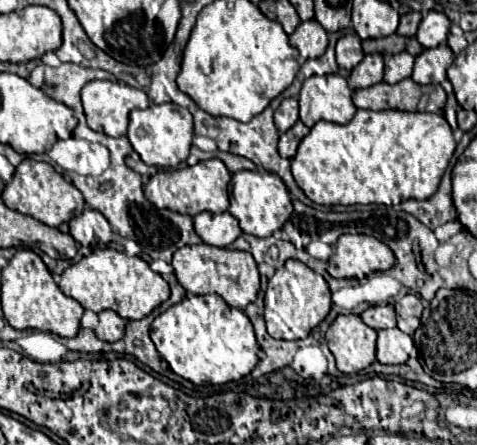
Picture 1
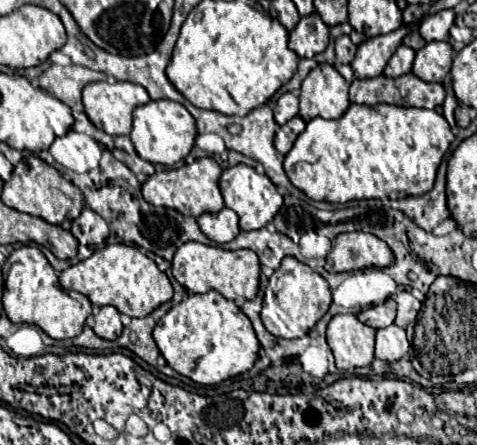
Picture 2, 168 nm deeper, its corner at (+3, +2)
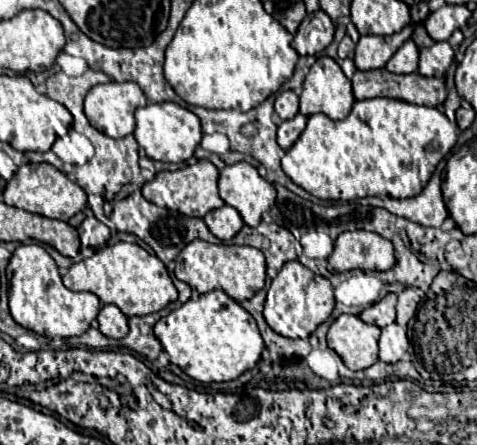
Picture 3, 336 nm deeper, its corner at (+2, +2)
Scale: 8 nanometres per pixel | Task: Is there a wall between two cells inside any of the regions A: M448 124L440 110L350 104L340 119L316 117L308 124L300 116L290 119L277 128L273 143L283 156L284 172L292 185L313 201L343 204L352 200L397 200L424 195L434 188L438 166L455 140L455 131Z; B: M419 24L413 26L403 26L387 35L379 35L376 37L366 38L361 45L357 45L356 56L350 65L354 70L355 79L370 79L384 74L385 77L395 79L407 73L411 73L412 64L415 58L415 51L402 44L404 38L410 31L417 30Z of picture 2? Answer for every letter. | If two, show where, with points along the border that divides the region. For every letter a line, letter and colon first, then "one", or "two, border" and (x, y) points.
A: two, border (306, 124), (295, 141), (283, 156)
B: two, border (401, 43), (389, 57), (383, 68), (383, 73)

